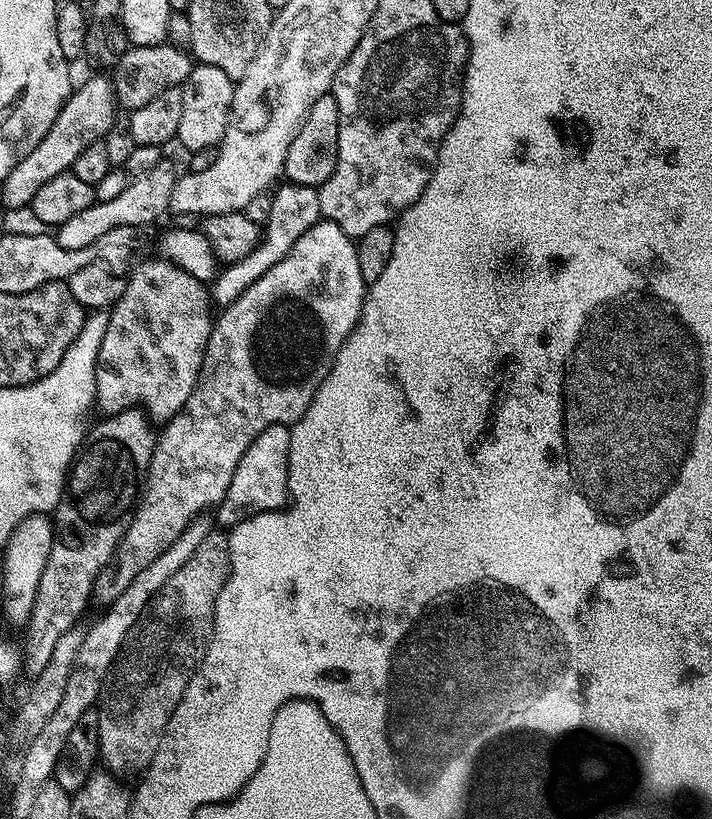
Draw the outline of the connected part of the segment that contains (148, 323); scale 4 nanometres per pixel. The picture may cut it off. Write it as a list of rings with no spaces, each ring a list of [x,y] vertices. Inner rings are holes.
[[[163,258],[144,260],[127,277],[122,298],[107,313],[100,349],[96,359],[96,402],[104,414],[125,412],[130,408],[143,410],[153,421],[167,422],[176,417],[196,389],[208,339],[214,327],[214,301],[205,281],[194,278],[186,270]]]

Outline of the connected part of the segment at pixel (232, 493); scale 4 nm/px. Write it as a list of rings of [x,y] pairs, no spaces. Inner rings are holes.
[[[287,424],[268,426],[247,447],[236,464],[227,492],[214,512],[215,521],[224,528],[240,525],[258,514],[281,511],[289,501],[289,450],[291,427]]]

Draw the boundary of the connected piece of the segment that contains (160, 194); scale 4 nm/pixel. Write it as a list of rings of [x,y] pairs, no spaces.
[[[161,162],[158,166],[146,170],[146,174],[131,177],[126,190],[122,190],[122,194],[110,198],[110,202],[97,200],[86,210],[74,214],[74,218],[66,218],[66,222],[62,222],[55,229],[54,237],[66,250],[81,250],[82,247],[97,241],[102,234],[109,233],[115,227],[138,226],[143,228],[154,225],[155,220],[164,211],[166,213],[169,211],[170,194],[174,192],[177,175],[177,169],[172,169],[168,162]]]

